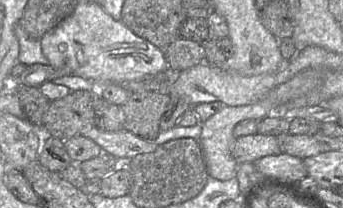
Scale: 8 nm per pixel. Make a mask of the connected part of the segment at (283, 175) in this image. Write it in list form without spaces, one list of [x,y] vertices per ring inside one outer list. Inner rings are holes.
[[[287,153],[269,155],[254,162],[258,172],[264,176],[261,180],[267,183],[297,183],[307,176],[303,159]]]

